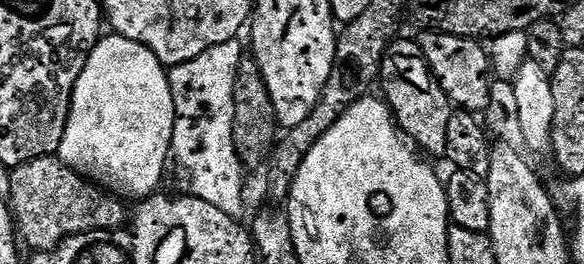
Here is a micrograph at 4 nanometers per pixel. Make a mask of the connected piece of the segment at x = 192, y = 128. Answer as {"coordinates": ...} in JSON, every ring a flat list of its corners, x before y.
{"coordinates":[[241,41,216,44,216,48,208,48,196,60,185,62,179,66,169,67,170,87,176,104,176,120,174,121,174,145,172,158,182,165,184,173,190,177,193,197,208,200,208,204,220,208,228,216,241,219,242,215,242,173,244,167,238,158,236,144,232,136,234,127,234,89,236,88,236,72,240,68,240,60,244,57]]}

